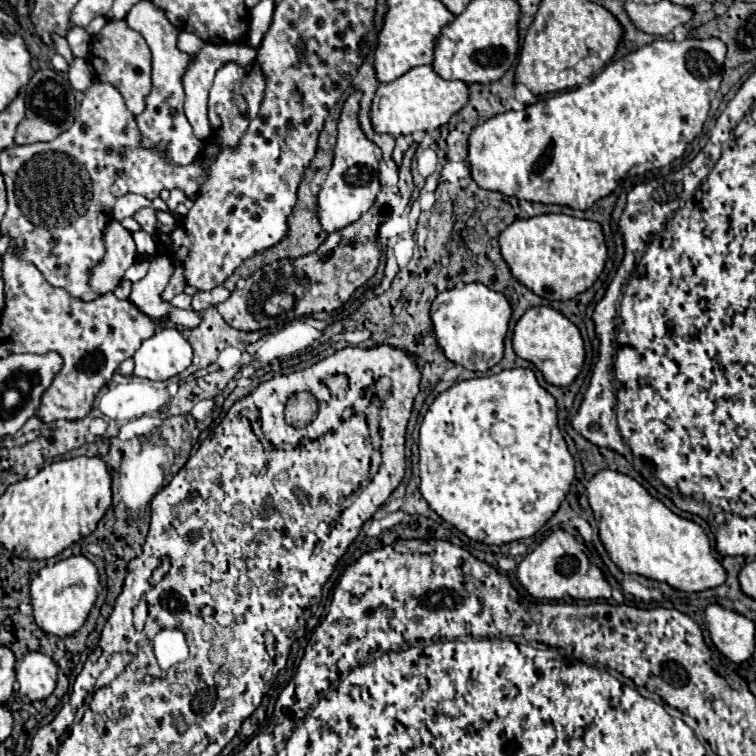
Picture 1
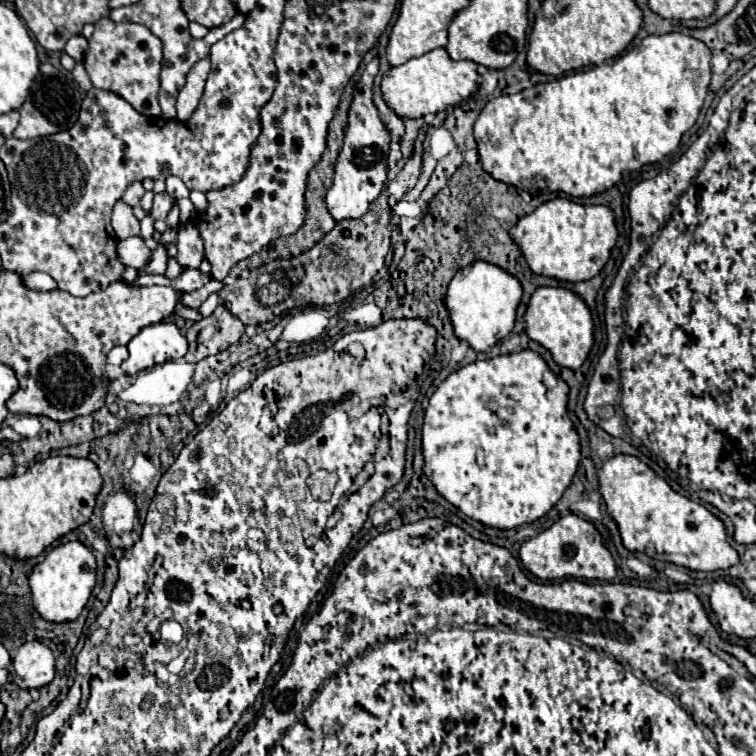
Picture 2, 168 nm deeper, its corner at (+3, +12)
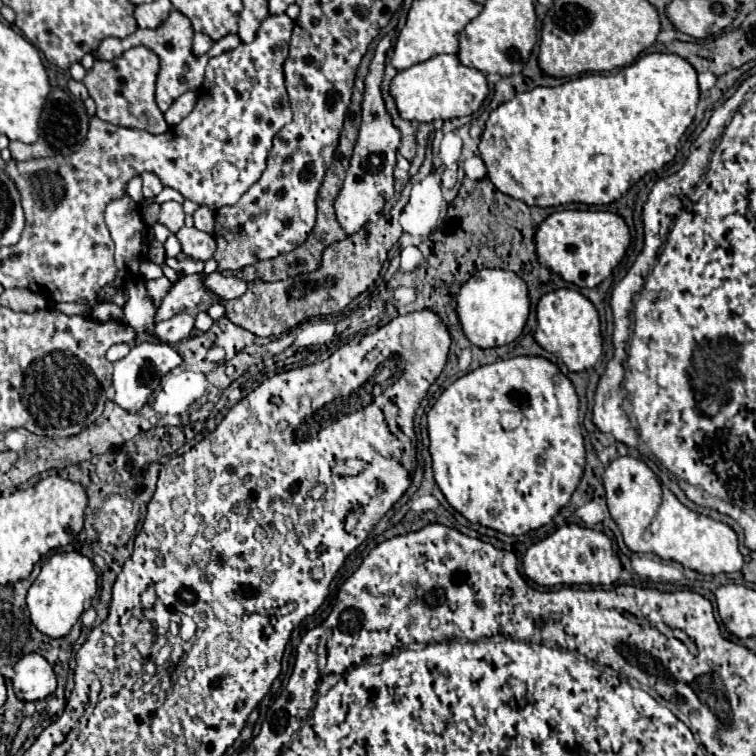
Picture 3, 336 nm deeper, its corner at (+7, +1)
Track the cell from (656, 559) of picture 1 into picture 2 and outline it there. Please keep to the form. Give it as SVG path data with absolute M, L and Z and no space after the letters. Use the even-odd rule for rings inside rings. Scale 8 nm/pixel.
M616 454L606 460L600 470L600 492L628 550L646 552L652 558L702 572L730 568L740 562L738 552L728 544L724 522L700 502L674 492L670 484L640 458Z

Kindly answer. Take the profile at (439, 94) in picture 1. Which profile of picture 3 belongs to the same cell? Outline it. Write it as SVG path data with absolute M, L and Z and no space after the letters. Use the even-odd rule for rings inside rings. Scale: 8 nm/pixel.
M436 55L424 63L416 63L410 69L400 71L390 83L390 95L394 97L402 119L432 123L436 119L446 121L478 111L488 95L488 83L480 71L460 65L456 55Z

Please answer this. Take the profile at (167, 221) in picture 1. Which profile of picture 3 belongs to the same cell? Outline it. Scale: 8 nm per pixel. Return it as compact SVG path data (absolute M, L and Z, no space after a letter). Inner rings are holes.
M134 177L130 183L128 183L128 195L132 197L134 203L142 203L144 201L144 195L142 195L142 179L140 177Z

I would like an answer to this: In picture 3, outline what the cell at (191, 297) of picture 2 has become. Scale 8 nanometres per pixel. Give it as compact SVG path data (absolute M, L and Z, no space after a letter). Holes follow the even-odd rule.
M178 313L174 315L174 319L160 321L152 329L152 335L162 343L176 343L186 339L192 333L192 329L194 329L194 317L186 313Z

